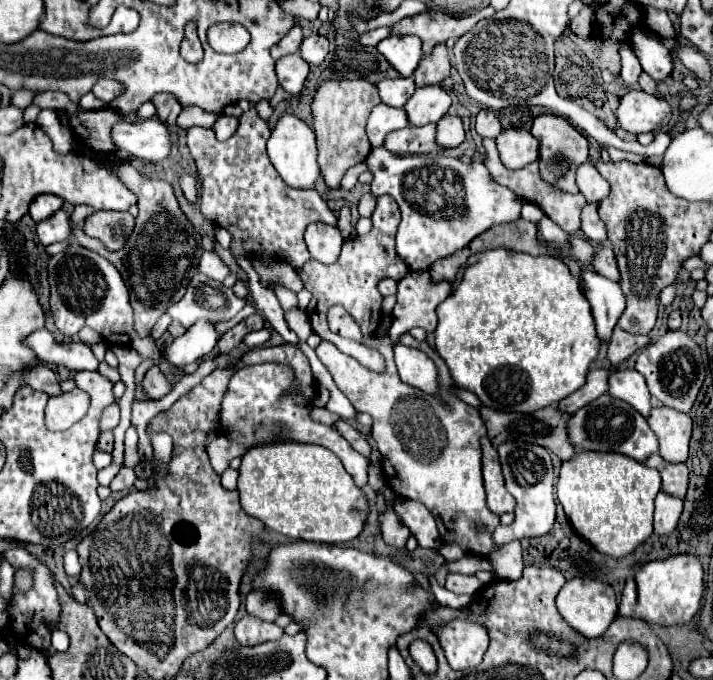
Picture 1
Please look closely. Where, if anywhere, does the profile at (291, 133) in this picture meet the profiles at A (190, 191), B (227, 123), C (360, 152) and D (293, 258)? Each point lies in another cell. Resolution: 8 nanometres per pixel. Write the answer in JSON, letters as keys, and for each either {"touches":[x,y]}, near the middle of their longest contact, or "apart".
{"A":"apart","B":"apart","C":{"touches":[317,151]},"D":{"touches":[278,171]}}

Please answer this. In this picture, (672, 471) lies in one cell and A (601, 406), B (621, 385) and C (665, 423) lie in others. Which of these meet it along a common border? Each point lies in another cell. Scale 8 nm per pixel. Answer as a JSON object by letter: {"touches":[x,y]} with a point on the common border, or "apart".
{"A":{"touches":[650,455]},"B":"apart","C":{"touches":[669,461]}}

